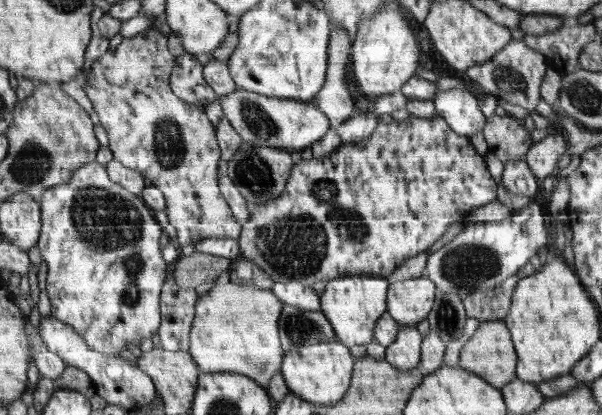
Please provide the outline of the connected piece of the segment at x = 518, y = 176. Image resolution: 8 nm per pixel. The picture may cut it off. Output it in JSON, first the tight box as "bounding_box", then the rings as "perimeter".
{"bounding_box":[499,156,538,199],"perimeter":[[[525,156],[521,159],[513,159],[503,163],[499,186],[507,189],[512,195],[521,195],[533,199],[538,190],[537,178],[531,173],[529,165],[525,162]]]}

